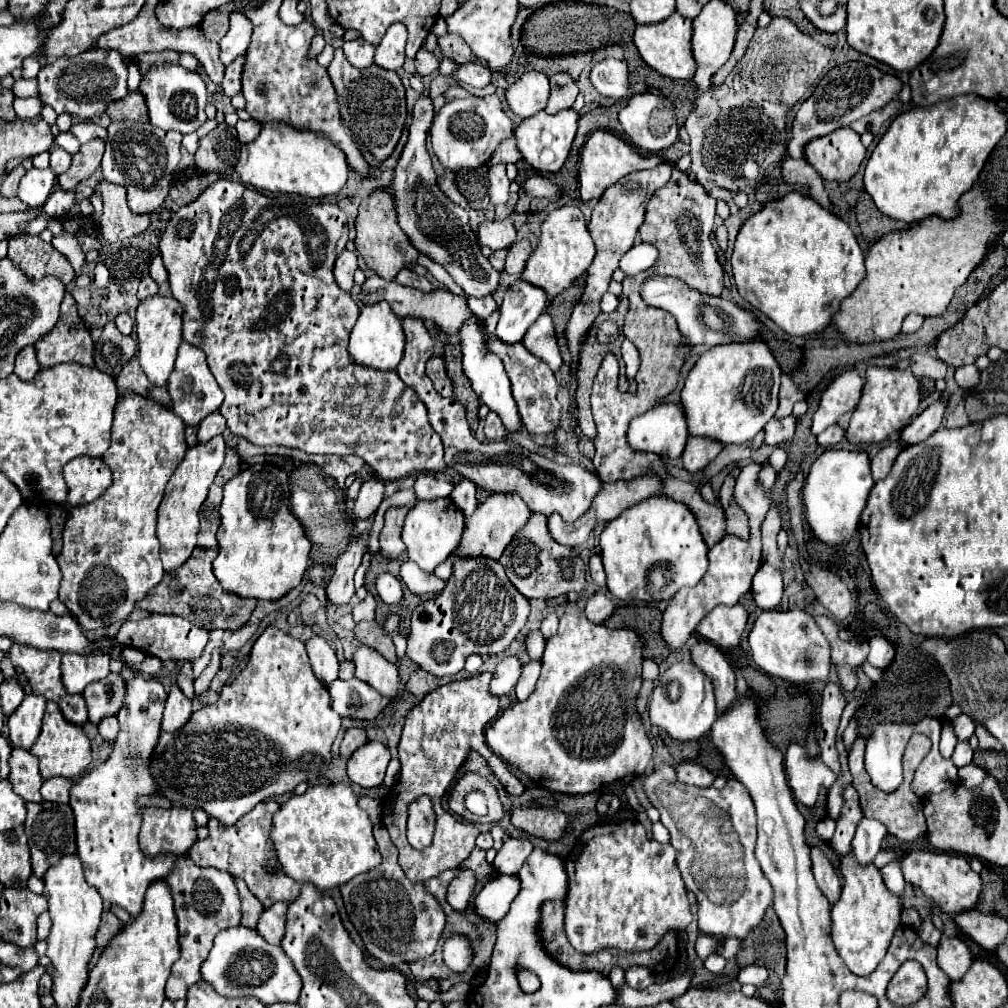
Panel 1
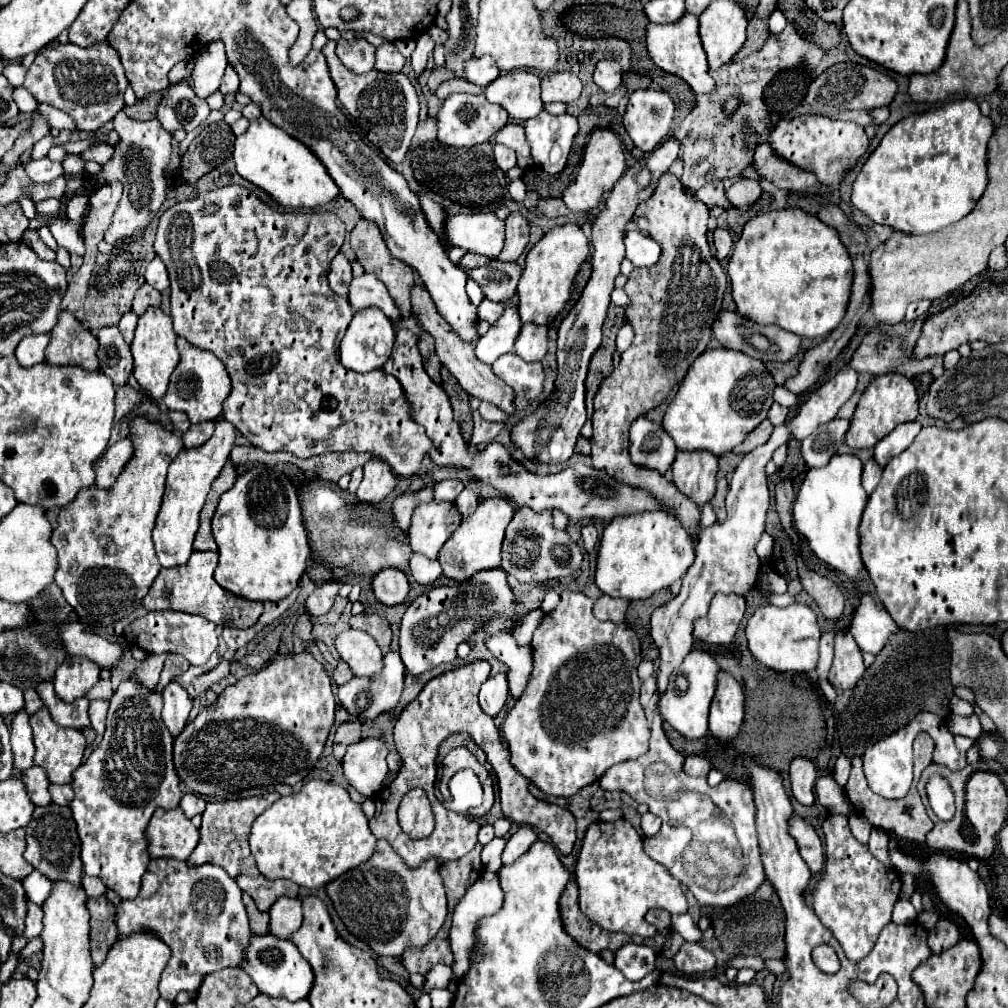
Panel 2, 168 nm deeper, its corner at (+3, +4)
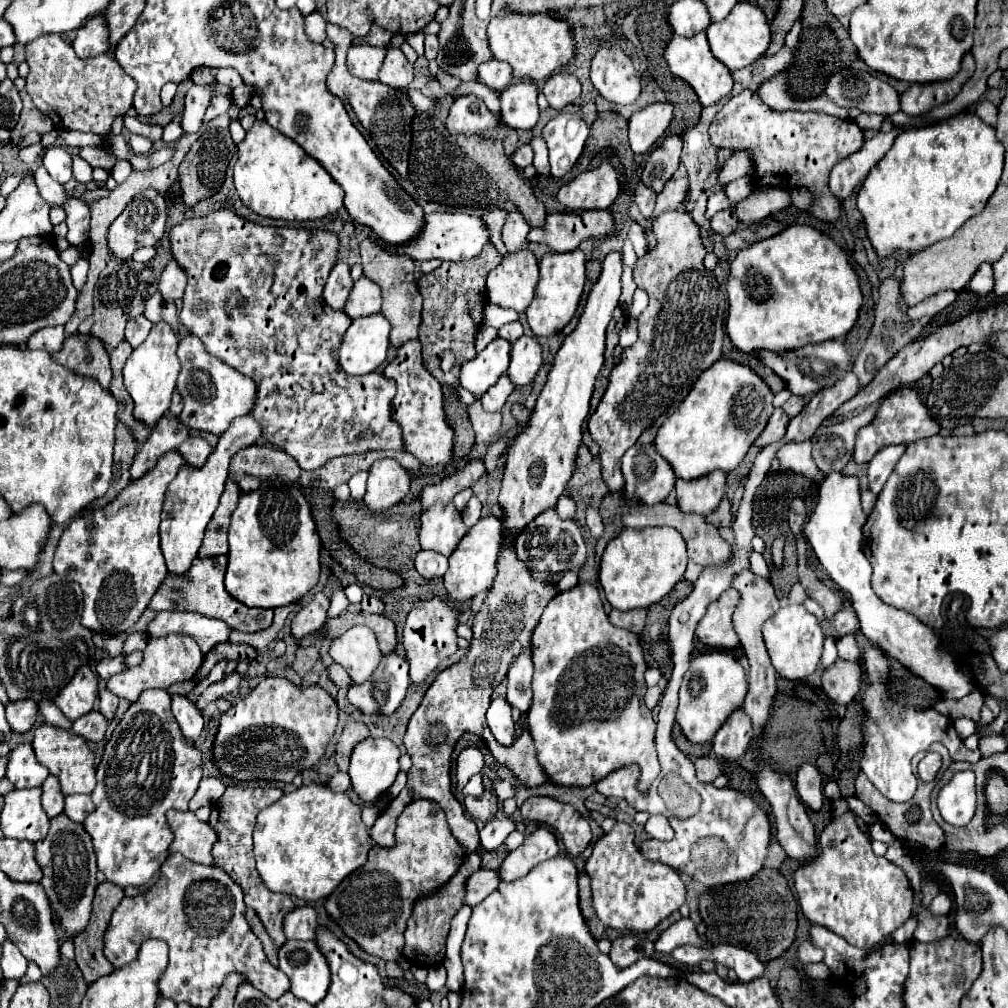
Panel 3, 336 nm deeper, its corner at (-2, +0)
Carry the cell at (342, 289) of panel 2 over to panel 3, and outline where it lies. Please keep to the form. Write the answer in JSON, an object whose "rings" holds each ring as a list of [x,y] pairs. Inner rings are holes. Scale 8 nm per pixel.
{"rings":[[[337,263],[331,269],[331,275],[329,275],[329,279],[325,283],[325,289],[323,289],[325,305],[329,305],[331,309],[343,309],[351,287],[353,287],[353,279],[349,275],[349,265]]]}

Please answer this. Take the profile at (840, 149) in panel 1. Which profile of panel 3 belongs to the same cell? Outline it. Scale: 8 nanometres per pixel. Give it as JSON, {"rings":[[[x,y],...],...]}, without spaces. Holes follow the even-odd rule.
{"rings":[[[743,91],[743,93],[739,93],[737,97],[731,97],[729,99],[729,103],[717,113],[717,117],[713,119],[713,123],[711,123],[711,127],[709,127],[709,137],[711,137],[711,143],[715,145],[715,147],[729,147],[729,149],[735,149],[735,151],[749,151],[749,155],[751,155],[751,161],[753,161],[753,167],[755,167],[755,171],[753,171],[753,185],[755,185],[755,189],[767,189],[767,187],[781,187],[781,189],[795,189],[795,187],[805,187],[811,195],[813,195],[813,204],[807,212],[814,216],[815,218],[821,221],[827,221],[827,223],[831,223],[831,221],[837,221],[840,216],[842,203],[838,202],[835,196],[830,192],[829,185],[827,185],[827,181],[829,181],[829,173],[831,173],[831,169],[833,169],[833,165],[835,163],[839,163],[841,159],[845,159],[845,157],[849,157],[851,153],[855,153],[855,151],[859,151],[861,149],[861,145],[863,145],[863,131],[853,123],[853,121],[849,121],[849,119],[835,119],[835,117],[831,117],[831,115],[827,115],[827,113],[817,113],[817,111],[773,111],[773,109],[769,109],[769,107],[765,107],[765,103],[761,101],[761,97],[755,93],[755,91]]]}

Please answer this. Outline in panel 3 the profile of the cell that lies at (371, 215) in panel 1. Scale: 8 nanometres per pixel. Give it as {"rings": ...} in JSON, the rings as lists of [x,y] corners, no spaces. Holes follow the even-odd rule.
{"rings":[[[365,239],[361,243],[361,259],[363,259],[363,275],[375,281],[381,287],[381,297],[383,297],[383,307],[381,313],[389,319],[391,323],[391,335],[389,343],[391,347],[401,347],[403,343],[417,339],[419,337],[419,323],[421,323],[421,295],[415,285],[413,277],[413,261],[405,255],[391,255],[385,249],[377,247],[375,241]]]}

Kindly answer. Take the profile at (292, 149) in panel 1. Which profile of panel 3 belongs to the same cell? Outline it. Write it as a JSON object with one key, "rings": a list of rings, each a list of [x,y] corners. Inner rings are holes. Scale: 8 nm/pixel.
{"rings":[[[255,121],[255,125],[247,131],[245,139],[237,145],[237,153],[239,153],[239,161],[235,163],[235,189],[243,205],[249,207],[253,213],[269,219],[283,219],[283,221],[315,221],[333,215],[343,207],[341,187],[333,183],[333,177],[325,171],[325,167],[321,167],[317,159],[309,157],[297,143],[293,143],[293,139],[269,127],[267,121]]]}

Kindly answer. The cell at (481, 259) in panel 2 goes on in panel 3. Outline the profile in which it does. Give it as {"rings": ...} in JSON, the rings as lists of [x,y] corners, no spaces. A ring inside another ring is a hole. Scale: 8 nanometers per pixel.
{"rings":[[[487,243],[483,251],[467,261],[449,261],[441,263],[435,271],[421,275],[417,281],[417,289],[423,297],[423,321],[419,329],[419,341],[423,347],[423,363],[429,373],[435,375],[435,379],[441,385],[455,387],[459,385],[459,367],[465,363],[465,359],[473,359],[475,355],[475,337],[479,329],[483,327],[483,309],[487,305],[487,291],[485,291],[485,279],[491,269],[495,269],[503,257],[497,253],[497,249]],[[453,349],[455,351],[455,365],[451,371],[443,373],[439,363],[443,351]]]}

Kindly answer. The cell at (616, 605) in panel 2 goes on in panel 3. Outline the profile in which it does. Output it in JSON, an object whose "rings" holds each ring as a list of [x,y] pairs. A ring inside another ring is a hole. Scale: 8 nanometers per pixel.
{"rings":[[[613,609],[609,615],[609,621],[615,627],[627,629],[635,635],[641,635],[641,631],[645,629],[645,617],[647,617],[647,609],[631,609],[631,611],[617,611]]]}

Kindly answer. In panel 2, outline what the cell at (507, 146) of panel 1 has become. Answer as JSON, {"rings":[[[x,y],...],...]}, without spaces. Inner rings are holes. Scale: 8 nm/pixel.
{"rings":[[[506,123],[506,125],[494,135],[494,141],[516,151],[516,155],[518,155],[518,167],[520,167],[520,169],[526,169],[526,167],[532,165],[530,147],[528,147],[528,141],[526,141],[526,137],[524,137],[524,127],[522,127],[522,125]]]}

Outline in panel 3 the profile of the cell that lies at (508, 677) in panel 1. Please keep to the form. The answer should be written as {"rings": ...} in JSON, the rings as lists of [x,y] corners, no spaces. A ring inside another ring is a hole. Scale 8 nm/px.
{"rings":[[[497,697],[491,701],[489,711],[487,711],[487,723],[499,745],[509,747],[513,743],[515,723],[511,719],[511,707],[503,697]]]}

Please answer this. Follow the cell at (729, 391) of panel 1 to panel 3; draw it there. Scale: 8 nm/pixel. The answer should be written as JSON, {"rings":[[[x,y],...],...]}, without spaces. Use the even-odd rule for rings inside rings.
{"rings":[[[719,359],[701,373],[679,409],[659,427],[653,447],[671,465],[677,479],[693,481],[713,471],[733,471],[773,413],[773,393],[747,365]]]}

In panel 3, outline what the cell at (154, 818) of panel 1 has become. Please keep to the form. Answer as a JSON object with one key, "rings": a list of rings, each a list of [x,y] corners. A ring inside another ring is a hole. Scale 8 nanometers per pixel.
{"rings":[[[167,811],[167,823],[175,835],[169,847],[171,853],[181,853],[201,865],[215,865],[211,849],[217,841],[217,831],[209,823],[197,819],[191,811]]]}

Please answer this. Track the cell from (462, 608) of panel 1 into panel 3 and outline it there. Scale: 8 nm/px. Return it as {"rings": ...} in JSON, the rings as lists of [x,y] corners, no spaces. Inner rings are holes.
{"rings":[[[433,597],[429,601],[419,601],[407,615],[407,623],[403,629],[403,647],[407,651],[407,661],[409,661],[409,675],[413,683],[421,683],[443,659],[455,655],[457,651],[457,611],[439,597]]]}

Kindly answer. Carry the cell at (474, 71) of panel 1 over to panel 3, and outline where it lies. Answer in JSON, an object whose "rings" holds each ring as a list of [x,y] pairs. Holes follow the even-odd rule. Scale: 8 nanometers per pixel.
{"rings":[[[499,59],[485,61],[479,67],[479,81],[493,91],[503,91],[513,83],[513,69],[509,67],[509,63]]]}

